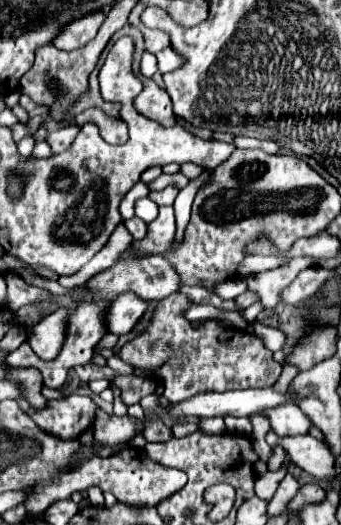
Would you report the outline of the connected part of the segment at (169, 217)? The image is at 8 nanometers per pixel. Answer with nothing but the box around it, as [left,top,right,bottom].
[131,207,175,255]

